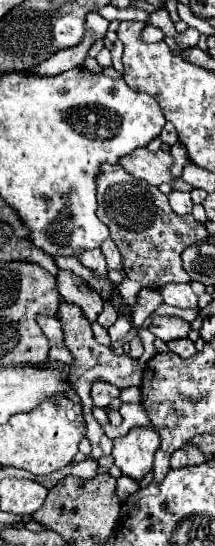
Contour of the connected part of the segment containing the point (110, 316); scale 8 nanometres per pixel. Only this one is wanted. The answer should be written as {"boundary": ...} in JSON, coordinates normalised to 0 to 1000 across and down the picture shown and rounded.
{"boundary":[[[484,549],[484,566],[474,573],[460,577],[451,590],[474,597],[488,599],[488,603],[502,603],[535,592],[535,588],[549,582],[549,573],[535,566],[516,562],[516,559]]]}

